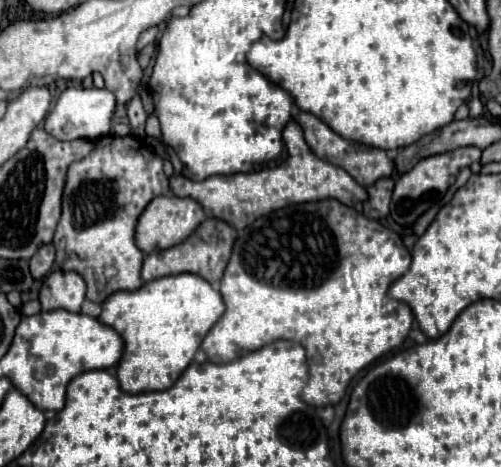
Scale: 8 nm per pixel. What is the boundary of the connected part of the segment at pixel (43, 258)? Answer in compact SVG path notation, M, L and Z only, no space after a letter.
M45 244L45 246L41 246L35 254L33 254L33 258L31 258L31 274L33 274L33 278L45 278L47 274L49 274L49 270L51 270L51 266L53 266L53 262L55 262L55 248L53 248L53 244Z

